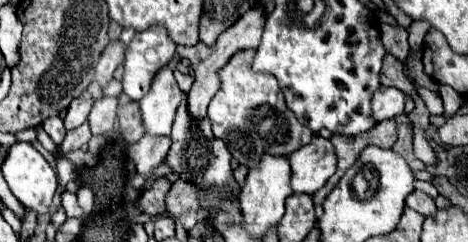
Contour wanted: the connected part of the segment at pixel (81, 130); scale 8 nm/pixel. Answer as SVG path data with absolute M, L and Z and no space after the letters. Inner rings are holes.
M84 123L84 125L80 125L78 129L66 133L64 143L58 145L58 151L64 155L64 153L68 153L68 151L72 151L72 149L80 149L80 147L88 143L88 139L90 139L91 136L92 134L88 123Z

